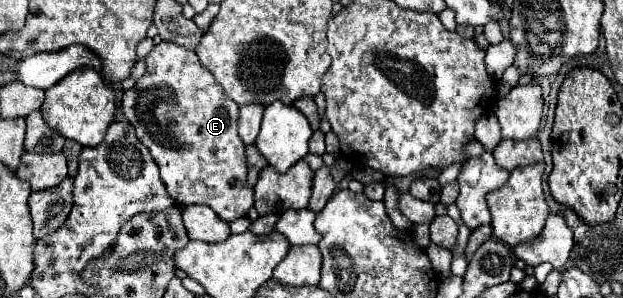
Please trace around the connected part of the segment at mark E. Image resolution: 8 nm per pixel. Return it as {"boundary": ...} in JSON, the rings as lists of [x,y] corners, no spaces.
{"boundary":[[[161,41],[145,63],[145,75],[125,93],[121,107],[159,165],[169,197],[183,207],[207,205],[227,223],[245,217],[253,207],[253,189],[247,185],[245,145],[237,135],[239,107],[223,95],[211,71],[187,47]]]}

